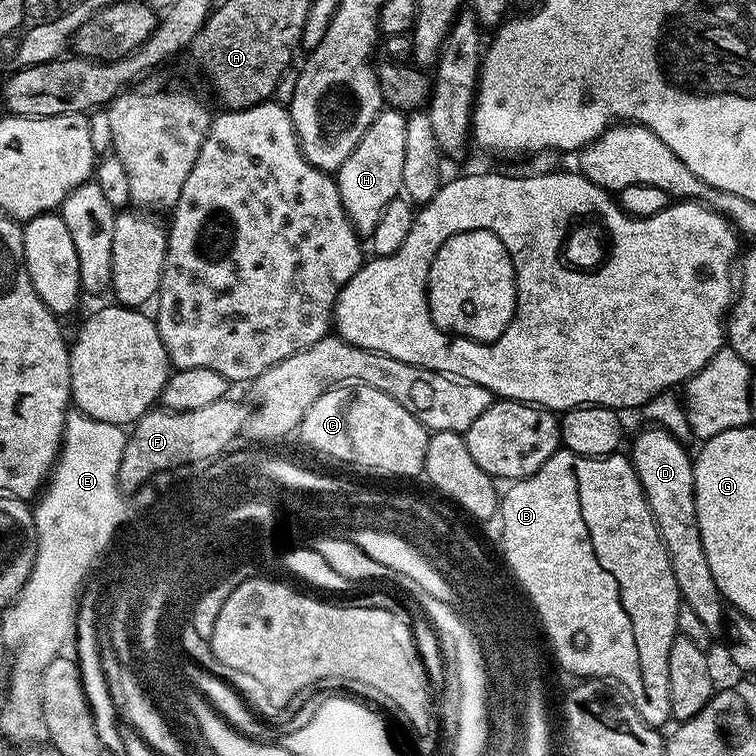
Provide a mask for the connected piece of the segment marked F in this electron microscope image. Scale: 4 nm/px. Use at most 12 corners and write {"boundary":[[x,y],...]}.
{"boundary":[[244,408],[145,412],[121,458],[157,476],[233,447]]}

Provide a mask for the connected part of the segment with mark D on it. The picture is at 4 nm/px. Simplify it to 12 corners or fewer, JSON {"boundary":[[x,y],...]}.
{"boundary":[[646,427],[630,459],[681,601],[726,624],[698,530],[693,457]]}

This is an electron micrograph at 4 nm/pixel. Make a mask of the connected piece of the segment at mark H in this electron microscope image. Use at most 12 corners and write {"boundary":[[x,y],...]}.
{"boundary":[[382,110],[334,179],[371,238],[402,192],[406,116]]}

